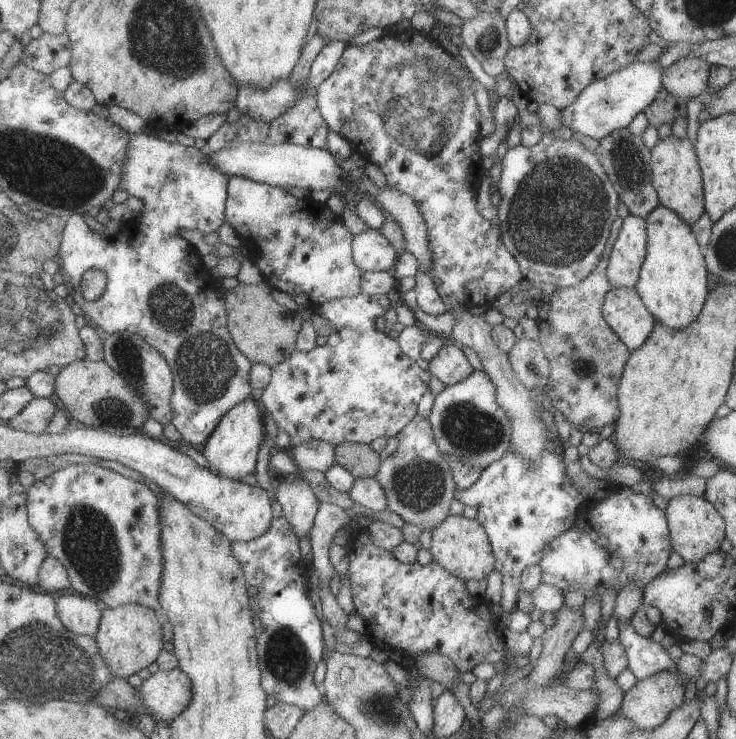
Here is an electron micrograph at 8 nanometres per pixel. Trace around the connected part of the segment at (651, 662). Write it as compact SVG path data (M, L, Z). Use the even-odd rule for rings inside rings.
M619 621L617 626L619 642L623 645L628 658L627 667L637 680L659 671L671 671L680 678L684 686L688 680L695 681L679 675L676 672L674 660L667 651L651 639L637 634L630 621Z

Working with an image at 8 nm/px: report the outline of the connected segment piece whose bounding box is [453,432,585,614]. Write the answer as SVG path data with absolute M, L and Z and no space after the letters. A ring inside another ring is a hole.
M548 432L546 449L537 465L526 463L513 451L508 451L499 460L489 463L473 484L453 493L453 498L463 506L473 506L477 510L475 520L488 536L494 570L502 578L500 606L507 614L516 608L523 568L538 564L546 544L574 524L585 502L569 484L564 462L553 452L552 440Z

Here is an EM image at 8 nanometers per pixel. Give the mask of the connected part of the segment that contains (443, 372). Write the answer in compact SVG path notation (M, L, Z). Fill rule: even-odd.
M451 341L439 348L435 356L427 361L427 366L431 376L435 376L445 387L463 380L473 371L459 345Z

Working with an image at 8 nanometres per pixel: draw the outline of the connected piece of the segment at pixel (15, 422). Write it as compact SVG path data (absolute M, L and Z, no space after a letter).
M33 397L20 411L12 416L6 425L13 430L33 433L34 435L46 430L57 407L47 397Z

